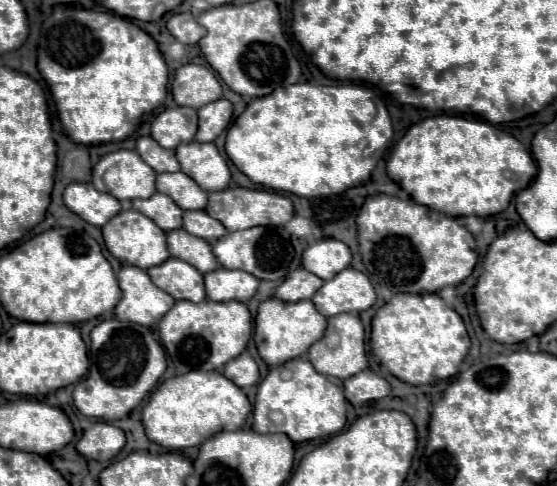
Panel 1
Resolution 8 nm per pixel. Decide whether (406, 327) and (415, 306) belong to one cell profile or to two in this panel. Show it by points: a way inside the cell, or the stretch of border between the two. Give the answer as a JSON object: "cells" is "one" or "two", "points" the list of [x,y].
{"cells":"one","points":[[405,308]]}

